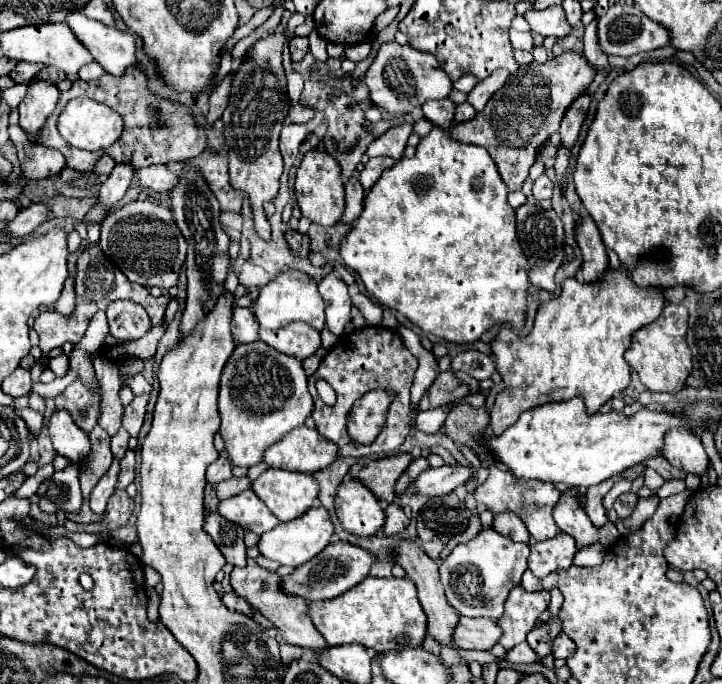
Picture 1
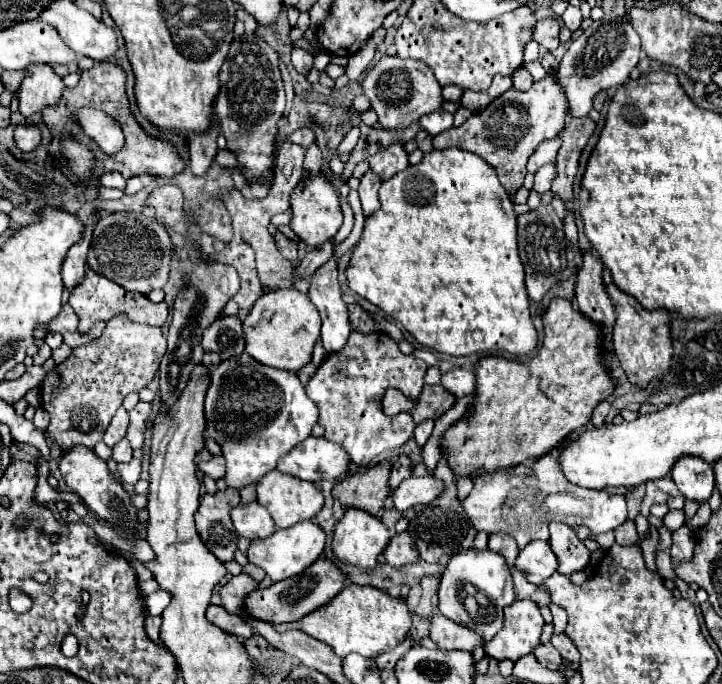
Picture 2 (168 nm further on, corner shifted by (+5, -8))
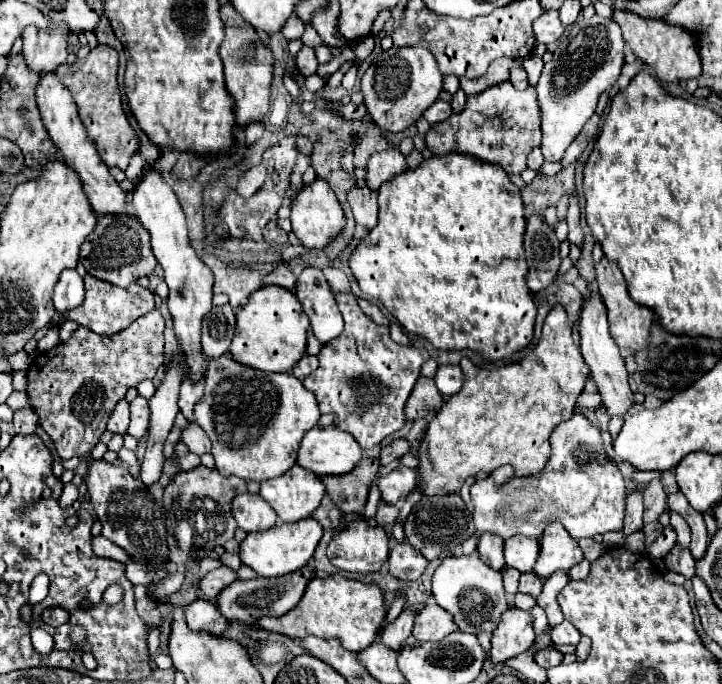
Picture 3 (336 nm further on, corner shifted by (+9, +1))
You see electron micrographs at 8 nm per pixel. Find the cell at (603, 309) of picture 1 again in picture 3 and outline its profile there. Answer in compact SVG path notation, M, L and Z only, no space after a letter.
M556 305L544 321L538 345L522 361L514 365L504 365L500 369L486 369L476 367L470 359L462 359L462 371L464 387L456 395L452 395L428 423L428 431L418 449L418 489L424 495L458 493L468 477L476 477L480 473L490 475L502 465L510 465L518 477L540 473L550 457L548 437L558 423L572 417L576 409L576 399L584 389L590 369L580 355L580 347L576 345L574 331L568 315L564 313L564 307Z

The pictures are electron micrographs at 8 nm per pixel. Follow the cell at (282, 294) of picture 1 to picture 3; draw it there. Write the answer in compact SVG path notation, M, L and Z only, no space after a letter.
M278 285L260 287L248 297L248 303L236 315L236 331L228 347L228 355L252 369L286 373L306 355L308 329L308 317L304 317L300 301L296 301L296 295L292 291Z

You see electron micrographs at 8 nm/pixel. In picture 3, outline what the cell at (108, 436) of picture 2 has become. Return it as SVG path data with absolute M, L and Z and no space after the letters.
M122 399L122 401L116 405L114 413L110 415L108 431L124 435L124 433L126 433L126 429L128 429L128 423L130 423L130 409L128 409L128 401L126 401L126 399Z

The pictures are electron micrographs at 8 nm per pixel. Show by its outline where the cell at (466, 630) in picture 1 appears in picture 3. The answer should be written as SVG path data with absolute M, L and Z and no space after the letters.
M430 601L414 619L412 635L418 641L442 641L448 633L456 631L456 623L452 621L452 615L434 601Z

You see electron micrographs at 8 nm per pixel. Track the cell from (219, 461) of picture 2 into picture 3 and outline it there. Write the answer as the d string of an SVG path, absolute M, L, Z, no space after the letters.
M190 421L190 425L182 431L182 441L184 441L184 443L188 445L188 449L190 449L192 453L196 453L196 455L210 453L208 435L206 435L206 431L204 431L198 423L194 423L194 421Z

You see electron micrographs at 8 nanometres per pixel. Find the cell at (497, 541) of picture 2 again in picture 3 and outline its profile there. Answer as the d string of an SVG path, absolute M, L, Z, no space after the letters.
M484 533L478 537L478 555L486 565L492 565L492 569L500 571L504 567L504 557L502 557L502 549L504 549L504 539Z

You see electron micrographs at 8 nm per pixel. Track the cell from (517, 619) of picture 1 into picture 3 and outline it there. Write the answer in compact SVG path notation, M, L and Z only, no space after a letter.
M522 609L506 611L500 617L500 625L492 633L492 649L490 661L504 663L520 653L524 653L534 643L534 629L532 629L532 615Z

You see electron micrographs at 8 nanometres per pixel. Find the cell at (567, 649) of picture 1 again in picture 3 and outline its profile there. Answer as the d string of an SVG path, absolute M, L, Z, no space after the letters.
M562 621L560 625L552 627L550 635L556 645L578 645L580 641L580 633L576 631L576 627L570 621Z

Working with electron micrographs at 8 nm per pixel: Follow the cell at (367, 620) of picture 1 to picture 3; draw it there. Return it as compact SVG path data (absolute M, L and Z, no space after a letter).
M334 573L326 579L314 577L300 603L278 619L260 619L258 627L264 631L274 631L292 639L304 639L306 635L316 637L340 637L348 651L362 651L370 643L374 643L378 629L384 621L384 597L376 585L366 585L362 581L344 579Z

